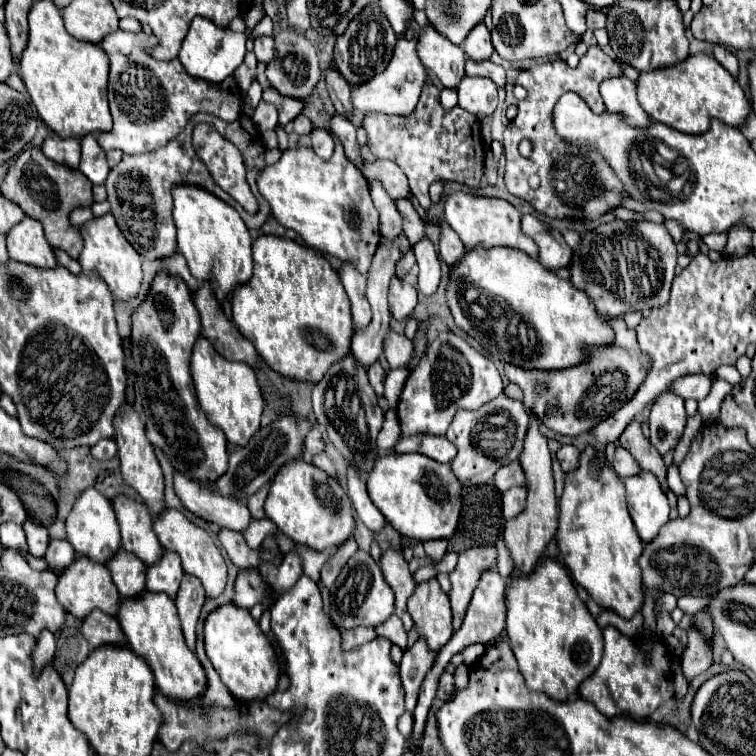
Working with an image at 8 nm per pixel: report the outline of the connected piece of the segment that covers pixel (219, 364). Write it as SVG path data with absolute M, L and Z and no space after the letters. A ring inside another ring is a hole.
M200 338L192 356L192 378L198 402L208 414L208 420L224 432L230 446L246 446L248 440L260 430L260 416L264 410L264 398L256 372L244 362L226 362L206 338Z

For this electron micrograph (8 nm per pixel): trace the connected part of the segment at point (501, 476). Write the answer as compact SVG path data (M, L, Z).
M516 460L516 462L508 462L508 466L502 466L494 476L494 484L500 492L510 490L512 486L526 486L526 476L520 462Z

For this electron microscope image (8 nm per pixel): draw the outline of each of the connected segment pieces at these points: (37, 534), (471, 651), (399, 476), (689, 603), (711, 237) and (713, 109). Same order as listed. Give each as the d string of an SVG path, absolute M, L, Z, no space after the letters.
M32 520L24 522L24 532L28 538L28 546L30 546L30 554L36 558L44 558L46 556L46 548L48 548L48 532L44 526L34 524Z
M474 644L474 646L468 646L464 652L462 652L466 664L476 664L482 656L484 656L484 644Z
M388 454L376 460L368 476L368 494L396 532L420 542L450 538L458 526L462 486L448 464L420 454Z
M684 595L679 598L679 608L687 614L694 614L709 603L709 596L694 597Z
M708 234L706 238L702 238L704 240L704 244L710 248L710 250L718 250L718 252L722 252L724 250L724 246L726 246L726 234Z
M710 54L688 56L684 62L640 74L638 80L638 102L644 112L654 120L672 126L674 130L688 134L702 134L710 128L710 120L718 118L734 128L742 126L750 116L750 102L746 100L740 84L730 76L728 70L716 62Z

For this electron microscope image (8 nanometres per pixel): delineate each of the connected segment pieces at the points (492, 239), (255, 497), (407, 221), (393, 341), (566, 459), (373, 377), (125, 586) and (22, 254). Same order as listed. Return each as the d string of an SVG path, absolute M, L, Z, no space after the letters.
M456 192L454 196L446 198L444 212L446 212L446 222L460 236L460 240L464 242L464 246L468 250L478 248L478 246L484 246L484 248L510 246L510 248L518 248L534 258L538 256L538 246L520 228L520 220L522 220L520 212L506 200L482 198L482 196L470 196L464 192Z
M264 484L256 494L252 494L250 498L248 498L248 508L252 510L252 516L254 518L266 518L266 514L264 514L264 500L266 500L266 494L268 494L268 488L270 488L270 484Z
M396 200L396 206L404 218L404 234L410 242L410 246L418 244L424 236L426 236L426 228L424 228L424 222L420 220L418 212L414 210L414 206L408 202L408 200Z
M386 332L384 336L384 358L390 364L390 368L398 368L402 364L408 362L408 358L412 356L412 342L396 332Z
M562 446L562 448L556 452L556 458L558 458L558 462L560 462L564 474L576 470L578 456L580 456L580 452L578 452L576 446Z
M380 362L372 364L370 370L368 370L368 380L370 380L370 384L372 384L372 388L374 388L374 392L376 392L378 396L384 394L384 378L386 378L386 372L384 372L384 368L380 366Z
M120 550L106 566L122 598L136 598L138 592L146 590L146 566L136 556Z
M24 218L8 232L8 254L10 260L36 266L36 268L56 268L54 248L46 242L40 222Z

